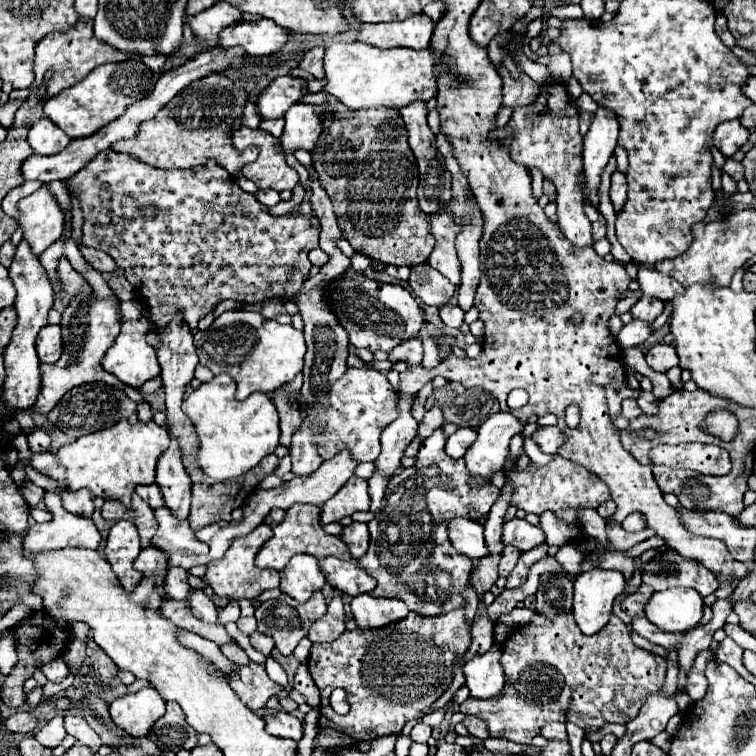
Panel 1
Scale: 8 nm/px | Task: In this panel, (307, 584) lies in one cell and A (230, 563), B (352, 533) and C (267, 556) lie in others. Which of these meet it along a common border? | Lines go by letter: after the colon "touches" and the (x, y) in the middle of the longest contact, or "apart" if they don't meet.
A: touches (280, 578)
B: apart
C: touches (298, 554)

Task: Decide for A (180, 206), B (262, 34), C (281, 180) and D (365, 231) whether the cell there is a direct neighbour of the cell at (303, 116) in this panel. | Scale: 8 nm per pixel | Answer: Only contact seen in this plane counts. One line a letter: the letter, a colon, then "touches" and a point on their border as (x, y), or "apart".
A: apart
B: apart
C: touches (282, 146)
D: touches (322, 128)

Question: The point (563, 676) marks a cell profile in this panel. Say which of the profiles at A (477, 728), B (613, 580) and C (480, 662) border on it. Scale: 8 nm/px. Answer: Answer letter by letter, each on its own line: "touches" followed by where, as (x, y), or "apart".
A: touches (481, 720)
B: touches (581, 630)
C: touches (503, 683)

